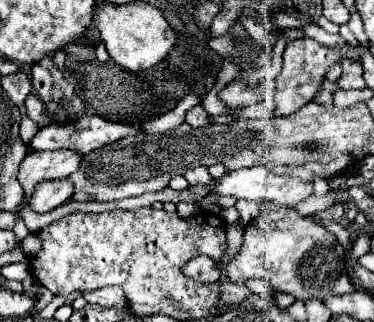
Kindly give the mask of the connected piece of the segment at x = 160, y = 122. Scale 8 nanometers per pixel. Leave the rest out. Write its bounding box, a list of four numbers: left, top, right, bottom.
[143,94,201,134]

